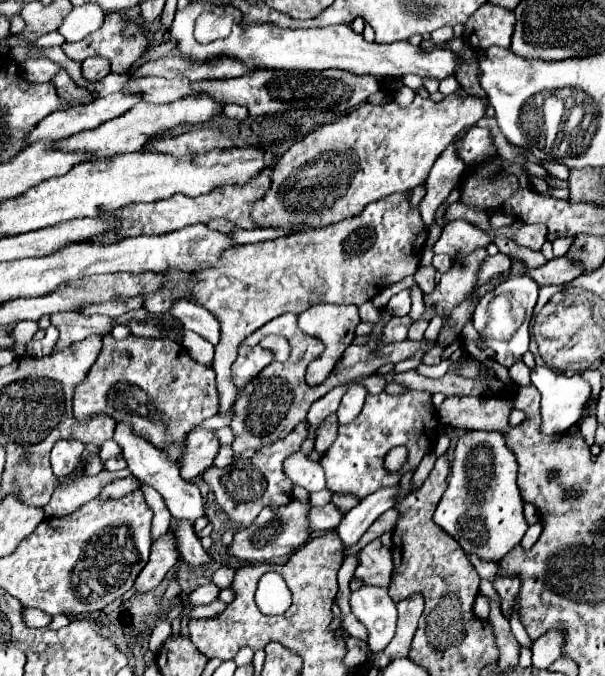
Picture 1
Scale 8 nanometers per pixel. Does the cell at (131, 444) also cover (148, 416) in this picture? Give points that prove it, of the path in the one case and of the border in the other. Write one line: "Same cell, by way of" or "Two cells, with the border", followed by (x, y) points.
Two cells, with the border (122, 423), (128, 423), (131, 426), (133, 433), (140, 435), (140, 438), (144, 438), (144, 440), (148, 440), (148, 442), (151, 442), (154, 445)

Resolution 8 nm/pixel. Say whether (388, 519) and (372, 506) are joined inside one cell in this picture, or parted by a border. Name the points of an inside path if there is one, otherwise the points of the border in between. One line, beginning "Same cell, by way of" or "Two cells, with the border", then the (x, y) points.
Two cells, with the border (345, 549), (351, 549), (352, 546), (357, 545), (362, 536), (368, 531), (368, 528), (384, 512), (395, 507)

